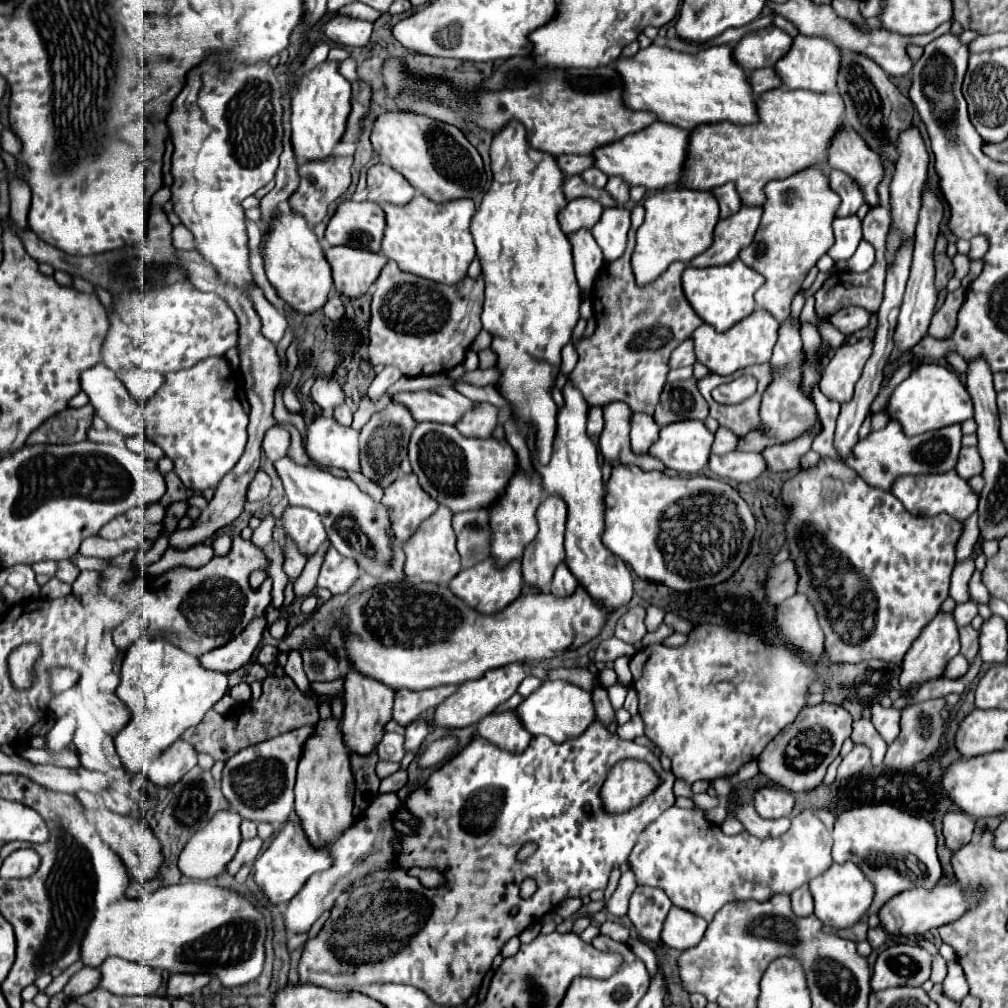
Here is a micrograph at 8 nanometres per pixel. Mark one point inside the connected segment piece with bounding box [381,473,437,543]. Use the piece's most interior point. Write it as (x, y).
(408, 504)

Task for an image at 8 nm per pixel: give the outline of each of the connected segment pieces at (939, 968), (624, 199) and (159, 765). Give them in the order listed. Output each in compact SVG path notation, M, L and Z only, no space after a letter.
M935 955L933 957L933 973L931 973L931 981L933 983L941 983L947 975L947 963L941 955Z
M611 177L611 179L607 181L607 187L605 187L605 189L609 191L609 195L611 195L619 205L629 203L629 185L627 185L621 177Z
M175 741L159 755L159 759L153 761L147 777L157 787L169 787L171 781L181 781L183 773L189 773L195 765L197 751L185 741Z

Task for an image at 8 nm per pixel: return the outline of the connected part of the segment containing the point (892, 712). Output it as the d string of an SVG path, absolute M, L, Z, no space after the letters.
M873 705L873 719L871 721L873 721L875 729L879 731L879 735L887 743L895 741L895 737L899 735L899 717L901 717L901 711L899 709Z

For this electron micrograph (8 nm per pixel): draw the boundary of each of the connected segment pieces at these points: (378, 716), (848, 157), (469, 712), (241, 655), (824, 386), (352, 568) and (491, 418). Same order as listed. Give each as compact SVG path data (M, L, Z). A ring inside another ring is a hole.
M349 669L345 675L345 691L343 691L343 737L351 751L359 755L369 755L375 745L385 735L383 727L391 721L391 709L393 709L393 697L395 691L389 687L383 687L383 683L363 677L355 673L355 669Z
M845 127L831 143L829 165L847 173L859 185L869 207L879 207L877 187L885 177L885 167L879 155L867 149L867 143L851 127Z
M507 665L503 669L487 671L481 679L467 681L467 683L459 685L459 691L453 693L451 697L447 697L447 701L443 701L443 705L439 705L439 709L435 709L435 715L433 715L435 727L461 729L461 727L471 727L475 723L479 723L483 717L491 715L501 703L505 703L517 691L519 683L525 677L527 677L525 665Z
M265 617L255 619L245 629L245 633L241 633L235 639L231 639L227 645L223 645L219 649L213 649L213 651L209 651L205 655L201 655L199 657L199 663L205 669L217 669L219 673L231 673L231 671L241 669L243 665L247 665L251 661L255 649L259 647L265 625L267 625Z
M861 339L855 345L843 345L835 351L819 381L819 389L827 399L847 403L853 397L855 383L871 355L871 347L873 343L869 339Z
M329 547L321 565L317 587L329 589L333 595L337 595L345 593L357 579L359 579L359 567L355 565L355 561L347 557L341 559L341 553Z
M491 403L477 405L471 413L465 413L463 419L455 425L465 437L489 439L497 427L497 407Z

